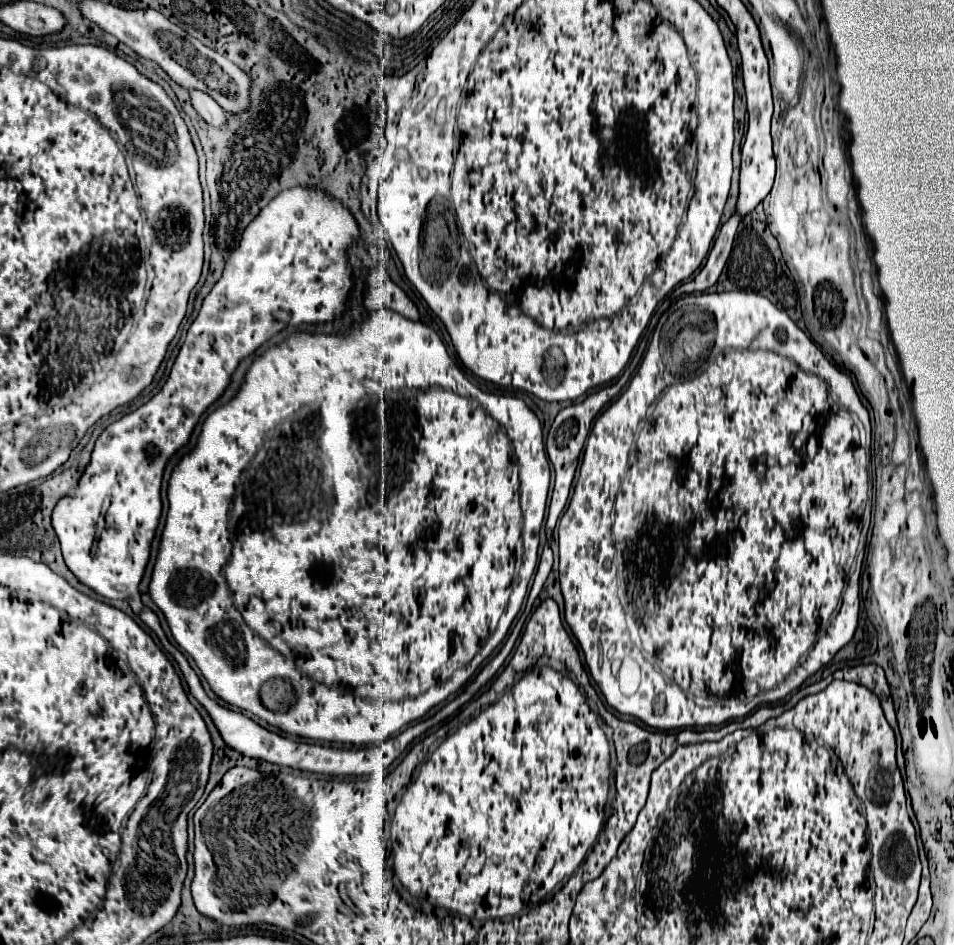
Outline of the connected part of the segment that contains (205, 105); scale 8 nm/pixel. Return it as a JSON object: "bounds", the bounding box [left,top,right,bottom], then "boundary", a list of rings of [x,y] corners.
{"bounds":[188,90,224,126],"boundary":[[[188,90],[190,92],[190,102],[194,106],[194,110],[208,122],[214,126],[222,126],[224,124],[224,110],[214,102],[214,98],[210,98],[208,94],[202,94],[200,90]]]}

